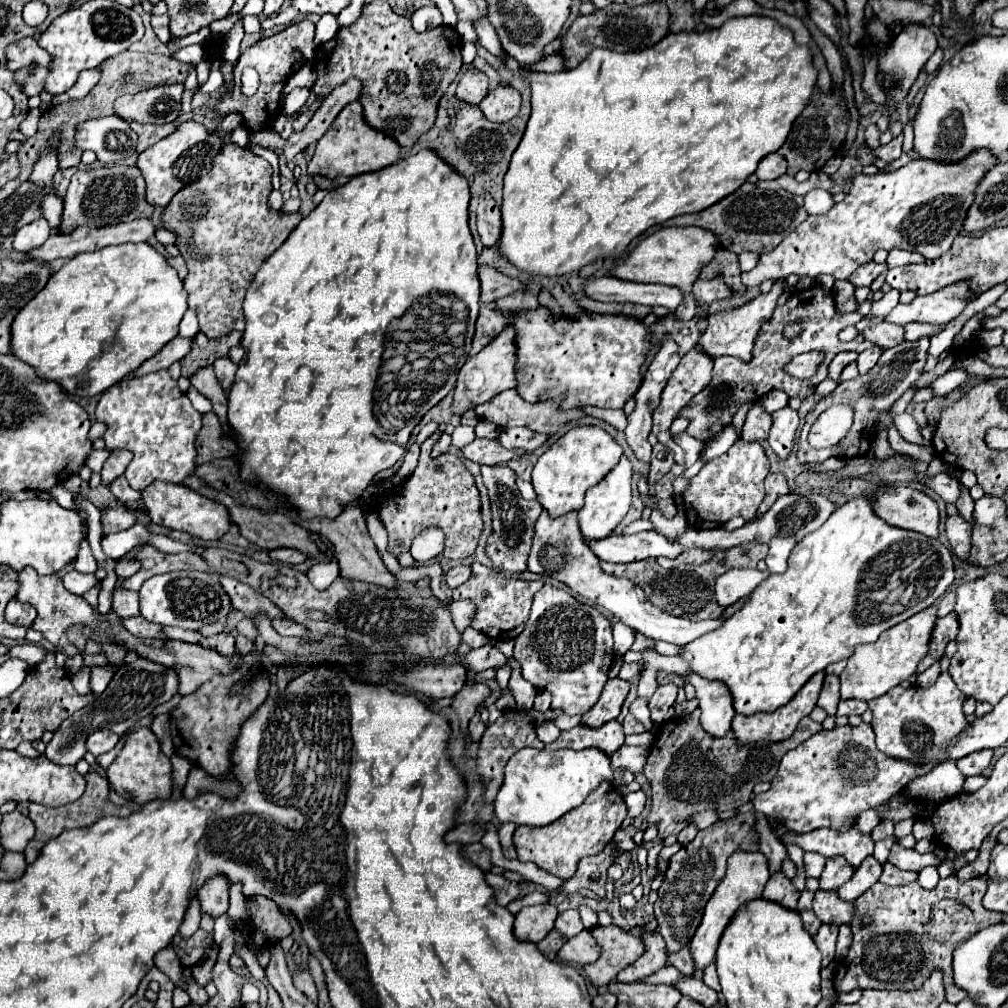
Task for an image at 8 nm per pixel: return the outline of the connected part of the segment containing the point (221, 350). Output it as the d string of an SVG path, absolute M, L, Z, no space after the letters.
M198 332L190 354L180 360L182 376L190 378L190 374L194 374L194 370L200 370L202 366L210 366L214 362L214 358L228 356L228 350L232 346L240 344L240 340L242 340L242 332L230 332L218 340L212 340L208 336L204 336L202 332Z

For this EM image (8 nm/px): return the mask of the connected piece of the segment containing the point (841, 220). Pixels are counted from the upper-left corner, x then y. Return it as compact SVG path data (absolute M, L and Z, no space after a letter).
M978 150L966 158L966 162L958 162L958 166L946 166L942 162L926 162L926 160L910 160L896 172L878 172L872 176L858 174L854 178L850 194L838 204L834 204L826 214L808 216L792 234L788 234L772 252L760 256L760 262L754 270L742 274L742 282L746 286L760 286L764 280L778 280L790 274L806 274L810 278L832 274L838 280L846 280L858 266L870 262L874 252L880 248L904 248L910 252L920 252L926 260L934 260L950 250L952 240L958 236L962 222L966 218L966 210L974 200L974 190L986 170L994 166L994 158L986 154L986 150Z

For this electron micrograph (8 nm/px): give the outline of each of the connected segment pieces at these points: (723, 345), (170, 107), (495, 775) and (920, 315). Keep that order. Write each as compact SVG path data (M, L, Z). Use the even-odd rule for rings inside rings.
M774 282L772 292L756 296L752 302L744 304L742 308L736 308L732 312L722 314L722 316L718 316L718 314L716 316L708 316L708 328L706 328L706 332L696 342L698 348L706 356L710 356L712 360L720 358L720 356L736 356L740 360L750 360L752 358L752 348L754 348L756 334L762 328L762 324L772 318L774 308L776 308L776 300L780 298L782 292L784 292L784 284L782 282Z
M184 84L158 86L138 94L124 94L114 102L114 114L126 122L168 124L178 118Z
M506 710L502 716L490 724L480 740L480 750L478 750L478 770L482 774L482 780L486 784L486 800L494 802L502 782L504 782L504 766L506 762L522 748L544 748L544 744L536 736L536 726L532 726L532 720L528 718L526 712L522 710Z
M958 282L958 286L948 286L938 294L916 296L912 304L898 304L888 316L884 316L884 322L892 322L898 326L906 326L908 322L948 324L974 298L976 296L970 294L966 282Z

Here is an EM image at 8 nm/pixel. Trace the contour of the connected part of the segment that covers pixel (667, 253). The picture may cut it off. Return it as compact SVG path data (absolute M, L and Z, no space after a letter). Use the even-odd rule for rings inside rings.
M660 228L648 238L644 238L628 258L612 270L612 276L620 280L632 280L638 283L659 283L676 286L682 290L684 300L678 306L678 320L690 320L696 316L696 304L692 298L692 284L696 282L700 270L714 258L718 248L718 240L714 234L698 228Z

